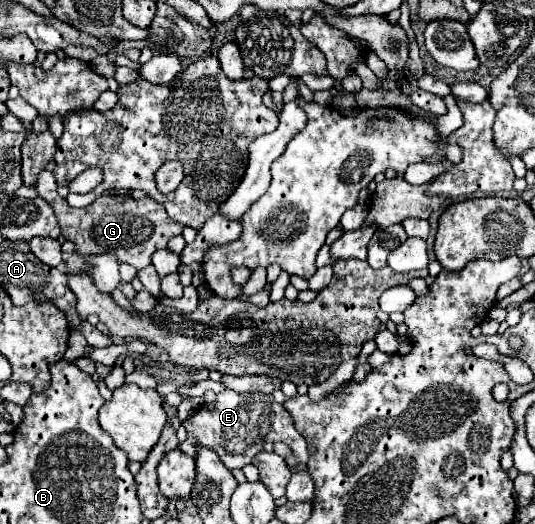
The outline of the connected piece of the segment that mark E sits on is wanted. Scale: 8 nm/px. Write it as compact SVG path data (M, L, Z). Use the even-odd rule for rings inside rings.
M231 389L217 395L213 403L203 403L195 415L183 421L183 427L187 431L187 439L179 443L179 449L183 453L189 453L189 457L195 457L195 443L197 445L209 445L209 449L217 451L217 455L223 459L223 463L229 469L241 469L253 461L257 453L263 451L265 439L276 439L289 445L293 455L299 463L306 464L309 459L307 442L302 434L295 428L295 421L291 421L291 413L287 413L273 397L263 393L235 393Z

